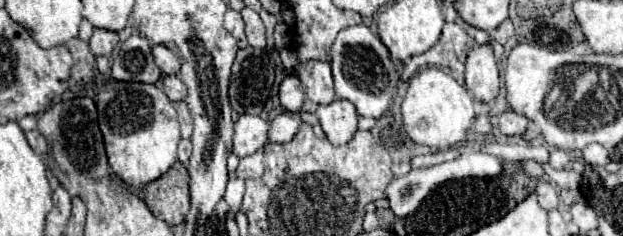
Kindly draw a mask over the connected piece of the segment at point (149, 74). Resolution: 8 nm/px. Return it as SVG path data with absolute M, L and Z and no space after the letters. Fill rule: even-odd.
M131 35L115 53L115 61L111 65L111 77L115 81L157 83L161 71L153 61L151 43L141 35Z

